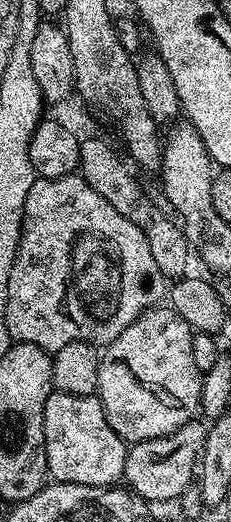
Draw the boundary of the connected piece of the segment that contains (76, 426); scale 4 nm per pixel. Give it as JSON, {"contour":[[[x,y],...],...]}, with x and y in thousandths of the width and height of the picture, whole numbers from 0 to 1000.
{"contour":[[[229,747],[199,768],[190,851],[208,908],[247,925],[476,933],[532,920],[558,851],[476,822],[476,807],[459,807],[459,791],[416,757],[307,757]]]}

